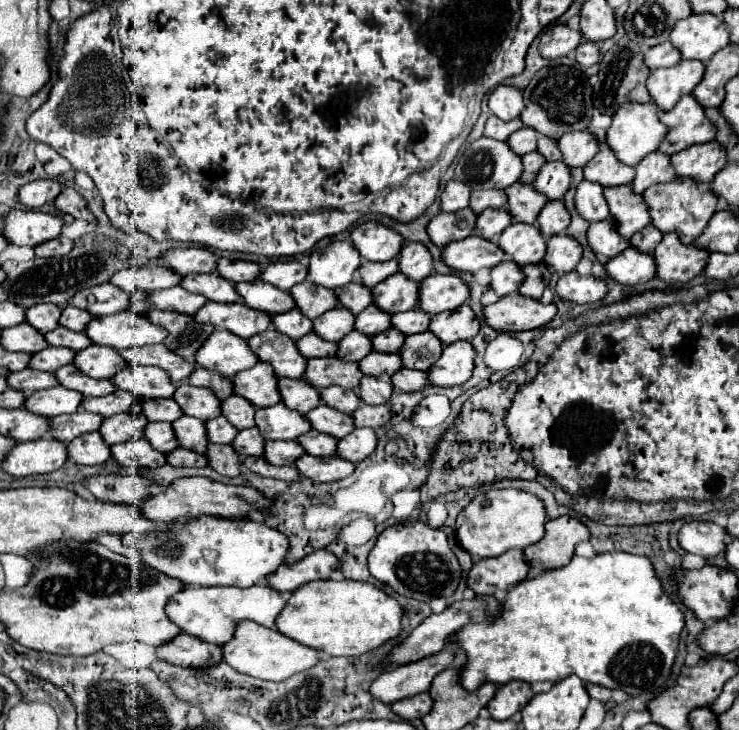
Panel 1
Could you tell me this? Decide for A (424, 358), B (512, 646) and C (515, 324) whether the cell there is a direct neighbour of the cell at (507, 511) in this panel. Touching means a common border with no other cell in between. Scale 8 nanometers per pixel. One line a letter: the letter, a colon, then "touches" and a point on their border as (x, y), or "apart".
A: apart
B: apart
C: apart

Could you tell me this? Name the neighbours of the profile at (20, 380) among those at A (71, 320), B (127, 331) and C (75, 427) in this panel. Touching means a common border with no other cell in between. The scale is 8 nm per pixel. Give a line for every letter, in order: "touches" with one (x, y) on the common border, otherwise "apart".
A: apart
B: apart
C: apart

